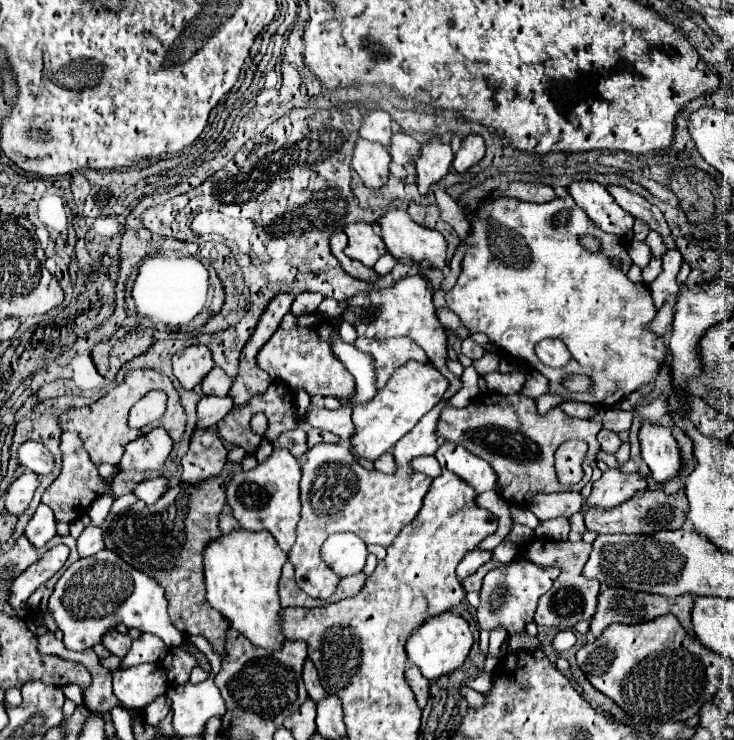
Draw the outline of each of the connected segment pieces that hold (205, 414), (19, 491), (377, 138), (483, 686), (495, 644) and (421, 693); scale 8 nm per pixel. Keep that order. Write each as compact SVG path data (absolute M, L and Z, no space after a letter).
M204 396L198 404L198 428L216 426L230 410L232 410L230 396L224 396L224 398Z
M24 472L22 476L18 476L6 492L6 502L4 502L6 510L16 516L24 514L36 488L38 488L38 476L34 472Z
M376 108L376 110L370 110L364 118L362 118L362 126L358 130L358 134L366 140L372 140L372 142L380 142L384 146L390 144L390 136L392 136L392 120L390 120L390 114Z
M478 672L476 676L466 678L466 686L472 688L472 690L476 690L476 692L482 692L482 694L484 694L484 692L490 690L490 686L492 686L492 678L490 678L488 672Z
M495 628L490 631L490 642L488 656L498 658L500 647L507 636L506 630L504 628Z
M410 666L410 680L408 680L412 692L414 692L417 705L424 708L430 698L430 681L422 676L422 672L416 666Z

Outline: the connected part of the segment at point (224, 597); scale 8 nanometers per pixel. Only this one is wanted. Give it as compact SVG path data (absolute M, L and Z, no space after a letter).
M236 528L234 532L210 540L210 544L204 548L206 600L230 620L234 630L242 632L254 646L266 650L280 648L284 642L278 626L278 612L282 610L278 598L278 578L284 562L286 554L266 530L250 532Z

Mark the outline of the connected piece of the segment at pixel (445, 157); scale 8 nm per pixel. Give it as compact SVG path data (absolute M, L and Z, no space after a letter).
M430 138L422 144L420 156L414 162L416 164L416 184L420 194L426 194L432 184L440 182L444 174L448 174L448 168L452 164L454 152L450 148L450 142L444 142L442 138Z

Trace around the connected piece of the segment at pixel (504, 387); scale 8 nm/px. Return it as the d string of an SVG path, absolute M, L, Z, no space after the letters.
M514 370L514 372L508 372L508 374L492 372L492 374L486 376L486 382L488 382L490 392L516 394L516 392L522 392L524 382L526 382L526 374L522 370Z

